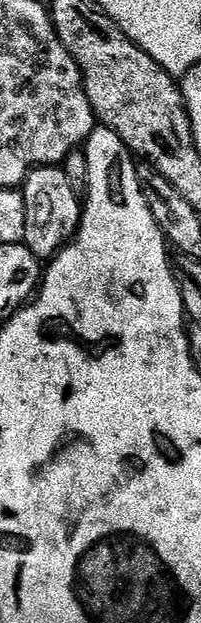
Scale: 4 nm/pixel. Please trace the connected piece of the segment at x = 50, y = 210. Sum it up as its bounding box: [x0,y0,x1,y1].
[22,167,82,262]

